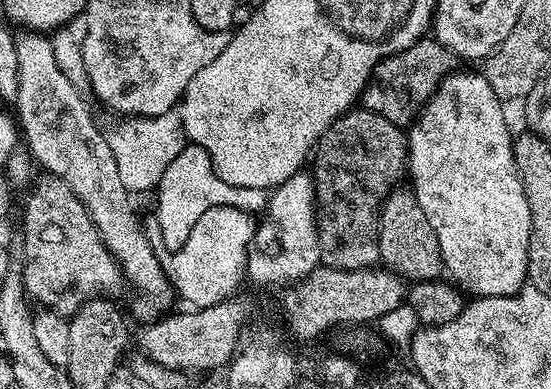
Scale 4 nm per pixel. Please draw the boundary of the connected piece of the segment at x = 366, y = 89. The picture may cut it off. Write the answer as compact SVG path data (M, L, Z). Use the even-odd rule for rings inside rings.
M424 38L413 42L408 48L379 60L375 68L372 68L371 76L363 87L362 107L369 112L381 114L381 118L389 118L389 122L402 125L403 120L412 119L413 109L416 106L426 104L443 77L456 67L455 63L457 57L448 48L441 46L438 40ZM411 107L413 107L412 112Z

